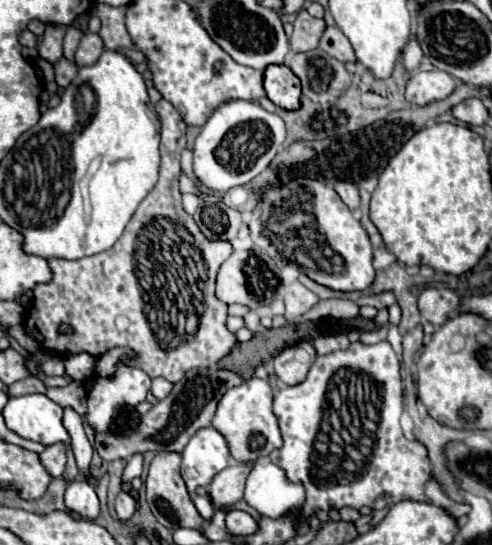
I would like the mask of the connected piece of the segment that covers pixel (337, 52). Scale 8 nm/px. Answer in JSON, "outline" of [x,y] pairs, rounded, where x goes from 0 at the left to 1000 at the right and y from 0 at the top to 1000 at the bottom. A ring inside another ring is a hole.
{"outline":[[[665,50],[648,83],[661,97],[669,97],[673,105],[681,105],[693,116],[709,116],[709,112],[722,116],[726,112],[709,72],[697,64],[697,57],[689,50]]]}

